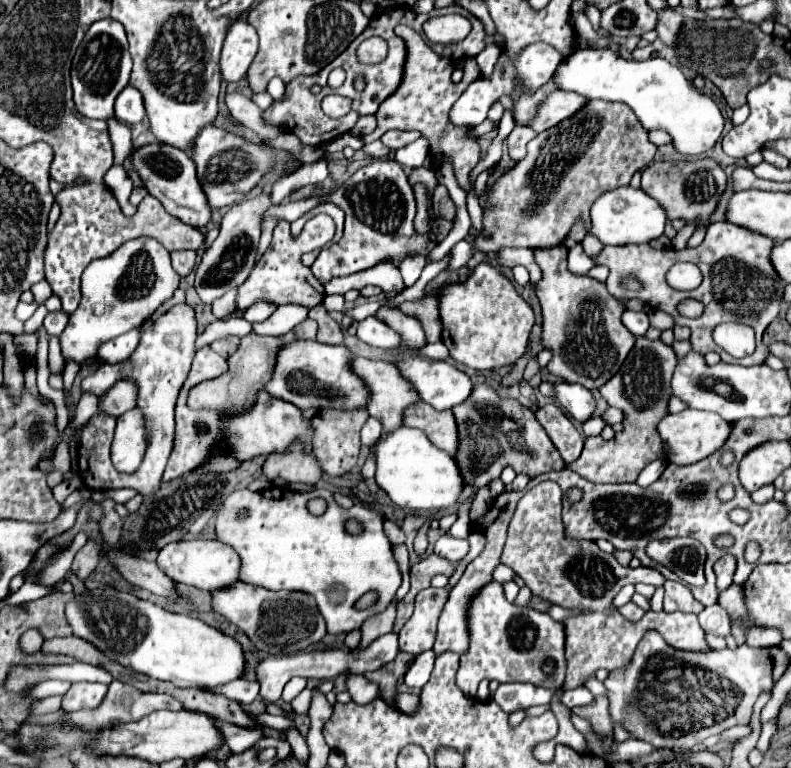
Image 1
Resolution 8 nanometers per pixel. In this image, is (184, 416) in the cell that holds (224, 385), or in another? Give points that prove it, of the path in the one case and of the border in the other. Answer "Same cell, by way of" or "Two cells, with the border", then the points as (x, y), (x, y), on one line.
Two cells, with the border (228, 366), (226, 374), (216, 377), (214, 380), (207, 380), (193, 386), (189, 390), (187, 398), (187, 404), (192, 409), (217, 409), (222, 412)

